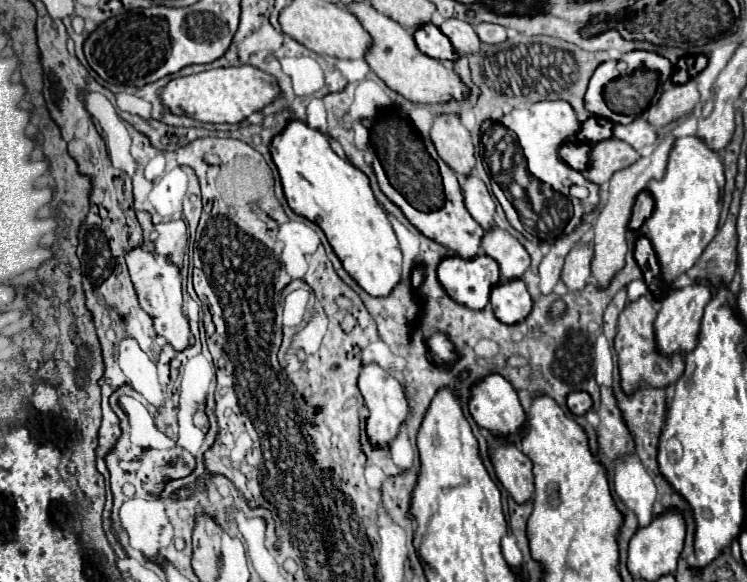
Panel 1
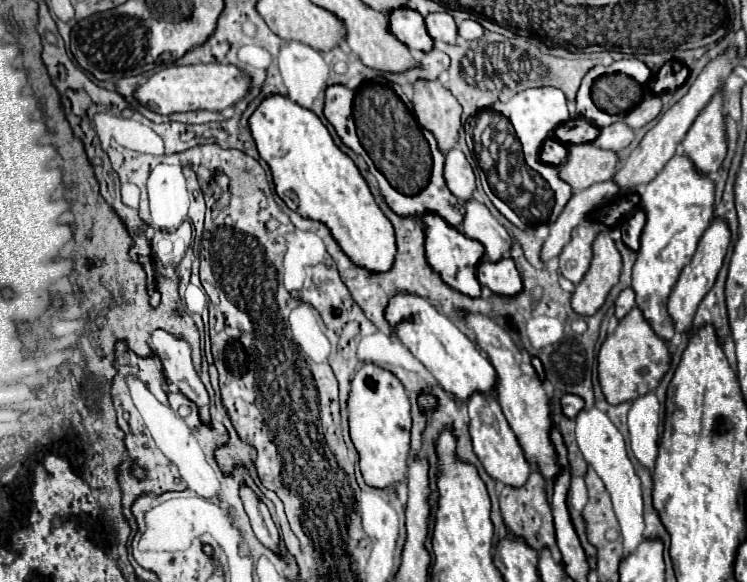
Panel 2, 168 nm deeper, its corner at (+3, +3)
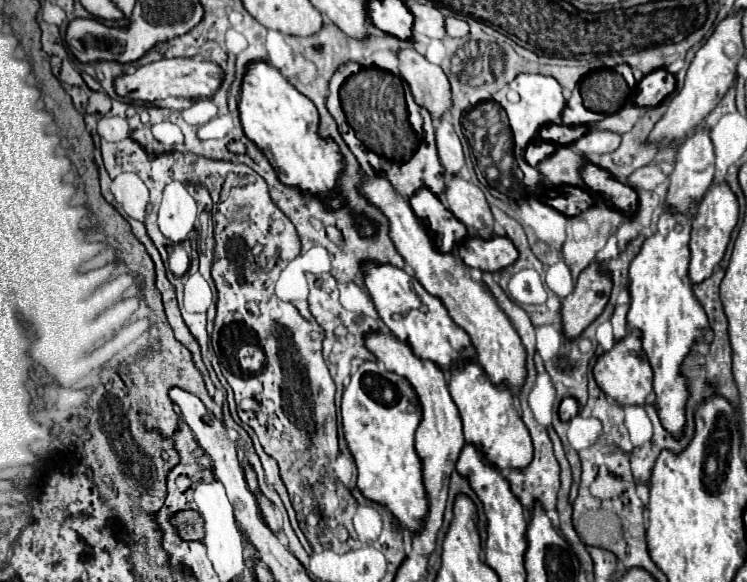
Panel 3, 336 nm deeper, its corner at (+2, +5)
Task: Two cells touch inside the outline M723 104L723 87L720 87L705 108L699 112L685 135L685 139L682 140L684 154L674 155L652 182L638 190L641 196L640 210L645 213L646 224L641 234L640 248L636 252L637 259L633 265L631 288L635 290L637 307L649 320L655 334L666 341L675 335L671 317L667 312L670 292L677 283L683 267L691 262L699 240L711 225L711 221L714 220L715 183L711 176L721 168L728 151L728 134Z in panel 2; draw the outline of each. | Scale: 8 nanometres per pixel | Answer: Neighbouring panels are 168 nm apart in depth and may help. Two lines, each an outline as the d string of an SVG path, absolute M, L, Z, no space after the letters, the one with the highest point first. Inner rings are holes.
M723 87L711 98L708 104L699 112L693 124L691 124L685 139L682 140L683 152L691 159L693 165L699 168L703 174L712 176L723 163L728 151L726 118L723 114Z
M684 153L674 155L663 171L652 182L638 190L638 194L641 196L640 210L645 213L646 224L641 234L640 248L636 252L637 259L633 265L631 288L635 290L637 307L649 320L655 334L669 341L675 335L675 330L667 312L667 301L681 270L691 262L699 240L714 220L715 183L710 175L703 174L699 168L696 168Z

